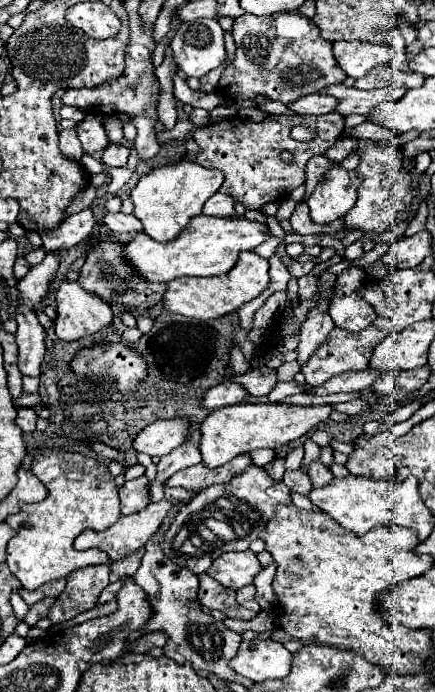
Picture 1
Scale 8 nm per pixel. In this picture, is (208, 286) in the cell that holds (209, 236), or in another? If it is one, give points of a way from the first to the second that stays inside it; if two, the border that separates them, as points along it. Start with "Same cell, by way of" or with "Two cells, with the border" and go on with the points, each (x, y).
Two cells, with the border (166, 284), (168, 281), (185, 276), (215, 277), (226, 275), (236, 265), (238, 255), (242, 251), (254, 250)

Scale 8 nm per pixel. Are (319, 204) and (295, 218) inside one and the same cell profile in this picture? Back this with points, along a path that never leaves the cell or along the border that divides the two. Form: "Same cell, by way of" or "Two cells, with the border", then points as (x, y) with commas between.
Two cells, with the border (306, 202), (309, 207), (310, 219), (312, 219), (314, 223), (319, 223), (320, 225), (329, 225), (333, 222), (336, 222), (338, 219), (343, 218)

